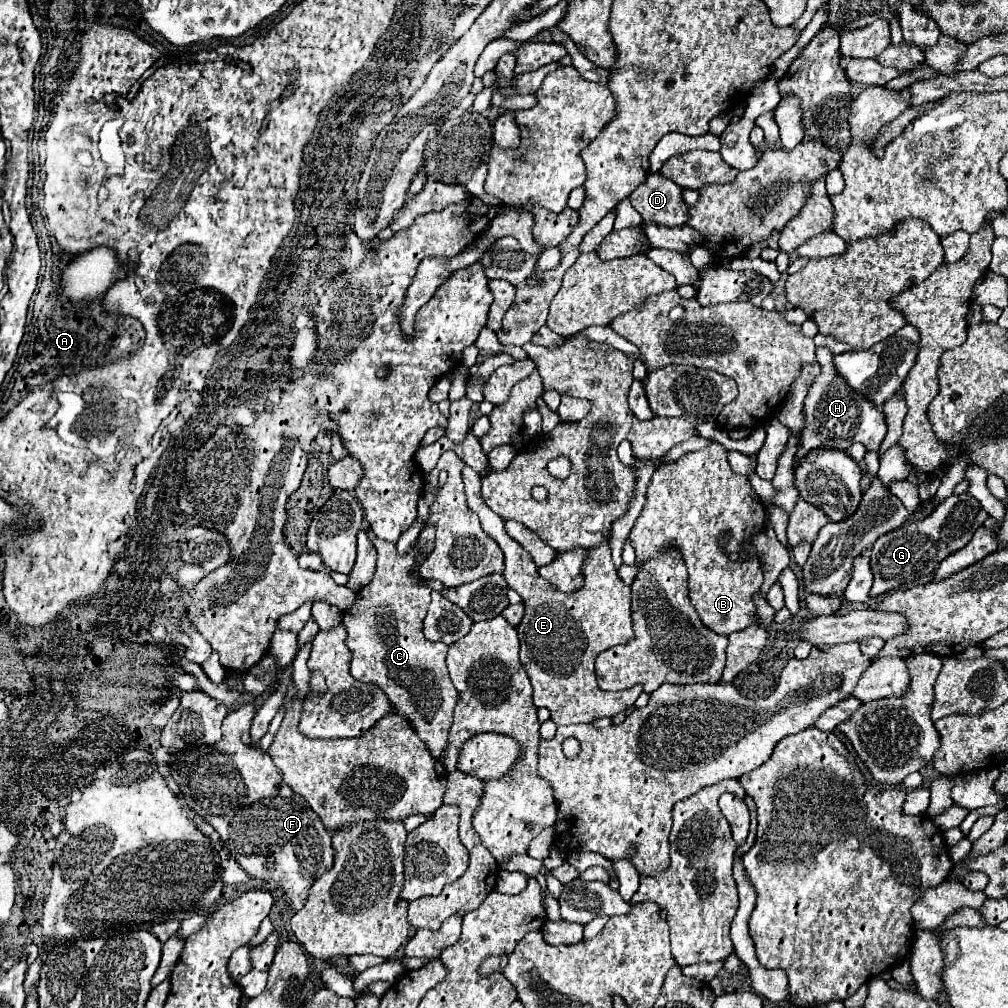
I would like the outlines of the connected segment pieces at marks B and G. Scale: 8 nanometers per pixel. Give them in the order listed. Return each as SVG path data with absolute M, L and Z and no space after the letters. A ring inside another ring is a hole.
M707 446L681 456L673 464L663 464L653 472L647 486L645 506L629 532L635 554L641 560L645 560L645 556L657 556L661 550L671 546L681 548L681 556L689 570L691 604L701 616L701 622L721 636L731 634L727 666L723 670L725 682L733 682L745 666L759 658L767 644L767 632L761 626L755 626L759 618L757 606L753 604L753 596L763 584L761 564L757 558L747 562L729 560L731 552L739 552L743 548L745 538L761 532L763 528L765 506L757 494L753 494L747 476L735 474L729 468L727 450L723 446ZM721 534L729 534L725 546L719 544Z
M949 496L943 500L933 514L923 518L921 522L907 524L893 532L883 534L871 548L871 570L873 570L873 586L869 596L881 596L891 590L907 588L913 584L923 584L933 578L931 572L953 552L961 550L975 534L975 530L985 522L987 514L983 512L981 504L969 496Z

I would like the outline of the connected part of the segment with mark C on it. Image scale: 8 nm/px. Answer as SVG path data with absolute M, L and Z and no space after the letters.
M367 530L367 534L377 548L377 570L373 580L357 592L353 606L343 612L347 646L353 652L351 674L357 680L379 684L395 712L401 714L425 742L429 754L443 762L457 690L451 684L445 666L447 646L441 642L429 642L423 636L423 620L431 602L431 588L421 578L417 560L419 554L429 556L435 550L435 542L417 540L407 554L399 554L395 542L381 540L371 530Z

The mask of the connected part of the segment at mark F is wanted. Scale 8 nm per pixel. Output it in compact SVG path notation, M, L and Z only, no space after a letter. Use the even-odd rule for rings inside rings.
M253 704L241 706L224 719L219 742L189 746L177 752L167 750L169 760L157 760L157 766L165 768L165 778L171 780L175 794L179 794L185 800L185 804L201 818L205 816L205 820L215 828L225 848L243 866L243 870L255 878L273 878L275 884L285 892L283 900L288 902L289 896L291 908L297 912L303 908L313 882L333 866L333 848L329 842L331 834L325 832L323 822L313 814L313 810L309 810L307 802L283 782L283 776L279 768L273 764L271 756L255 746L241 742L241 734L249 732L253 716Z

